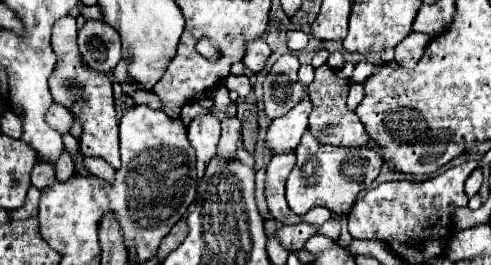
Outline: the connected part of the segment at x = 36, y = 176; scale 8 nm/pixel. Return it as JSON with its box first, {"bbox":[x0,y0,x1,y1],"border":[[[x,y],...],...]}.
{"bbox":[31,161,55,189],"border":[[[37,161],[31,171],[31,183],[37,189],[49,187],[49,183],[55,183],[55,167],[45,161]]]}

